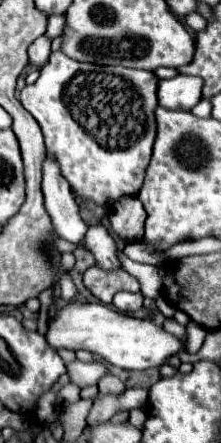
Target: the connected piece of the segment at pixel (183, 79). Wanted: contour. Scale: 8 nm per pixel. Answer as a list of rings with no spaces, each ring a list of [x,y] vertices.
[[[178,75],[158,83],[158,103],[166,109],[190,111],[202,99],[204,81],[196,75]]]

